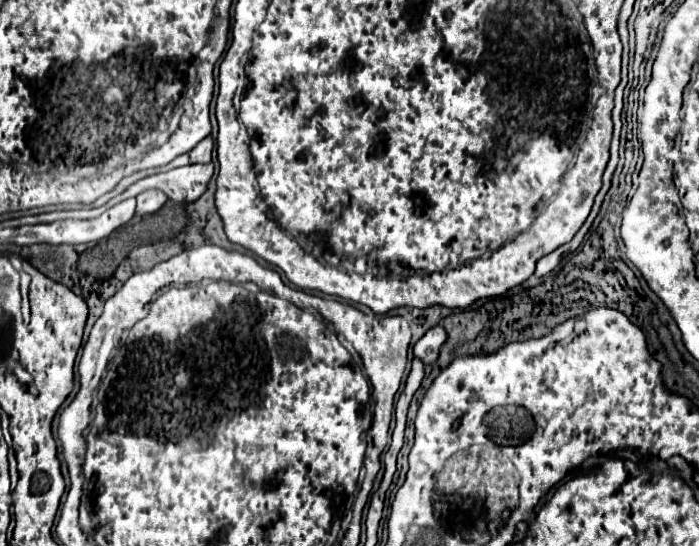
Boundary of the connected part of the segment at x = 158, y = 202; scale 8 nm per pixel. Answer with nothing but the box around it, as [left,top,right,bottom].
[137,189,167,215]

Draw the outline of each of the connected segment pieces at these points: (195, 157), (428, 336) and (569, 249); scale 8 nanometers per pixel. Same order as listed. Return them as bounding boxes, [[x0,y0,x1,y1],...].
[[161,137,213,171],[413,325,447,365],[535,221,589,277]]

